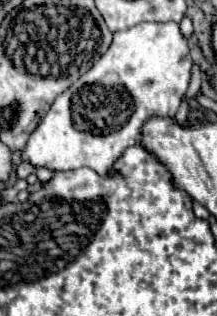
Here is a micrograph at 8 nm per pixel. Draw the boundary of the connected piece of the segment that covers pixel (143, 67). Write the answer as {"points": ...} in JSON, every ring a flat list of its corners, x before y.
{"points":[[139,23,131,29,115,31,107,53,101,55,87,73,83,73,67,91,55,99,39,127,31,133,23,151,23,161,29,161,35,167,47,167,51,171,73,171,89,167,99,175,115,175,115,163,121,159,125,149,143,145,145,121,151,117,173,117,177,113,189,87,191,67,193,61,187,49,187,41,183,39,177,23]]}

